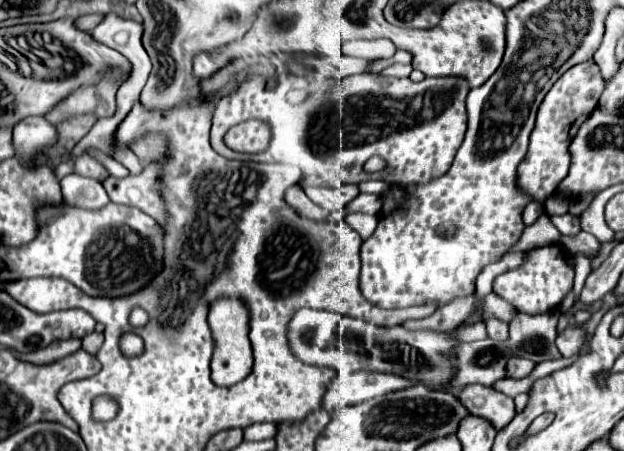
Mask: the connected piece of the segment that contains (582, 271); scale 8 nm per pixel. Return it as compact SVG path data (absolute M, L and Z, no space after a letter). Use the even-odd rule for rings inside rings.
M576 253L574 255L574 269L576 269L576 279L574 279L574 301L578 301L578 297L580 297L580 291L582 291L582 287L584 287L584 281L586 281L586 277L588 277L588 273L592 271L592 267L590 267L590 259L584 255L584 253Z

